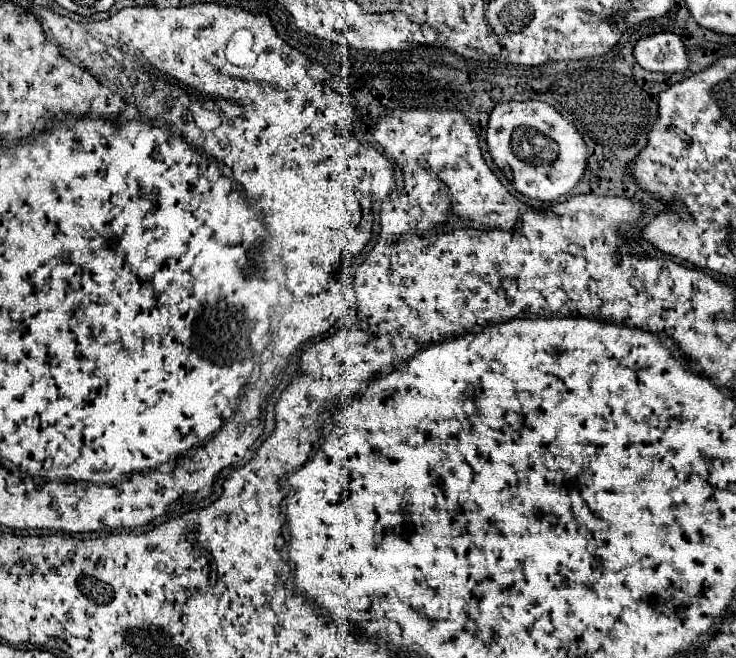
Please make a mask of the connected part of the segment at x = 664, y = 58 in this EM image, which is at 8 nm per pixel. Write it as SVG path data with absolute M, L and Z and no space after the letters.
M657 32L637 40L633 56L649 72L683 72L689 68L687 50L673 32Z

